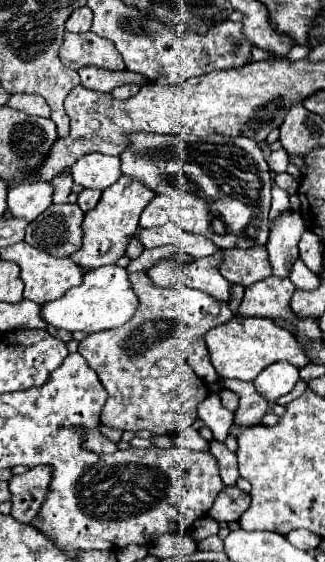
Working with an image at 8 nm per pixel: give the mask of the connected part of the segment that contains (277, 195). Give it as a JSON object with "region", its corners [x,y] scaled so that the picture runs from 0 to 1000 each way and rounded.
{"region":[[[828,302],[828,308],[837,322],[837,363],[831,365],[831,404],[837,404],[837,400],[843,400],[843,393],[849,393],[868,379],[892,375],[892,361],[886,361],[886,343],[880,343],[874,336],[849,333],[843,317],[852,310],[837,302]]]}

